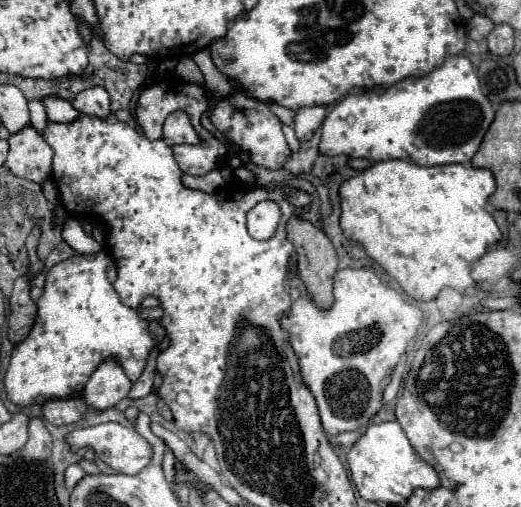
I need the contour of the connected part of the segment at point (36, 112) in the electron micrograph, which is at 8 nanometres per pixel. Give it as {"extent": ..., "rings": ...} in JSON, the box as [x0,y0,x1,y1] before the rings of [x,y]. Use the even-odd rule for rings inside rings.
{"extent":[30,101,48,133],"rings":[[[30,101],[30,117],[32,117],[32,127],[38,131],[38,133],[44,133],[46,125],[48,125],[48,115],[46,115],[46,109],[42,105],[42,101]]]}

